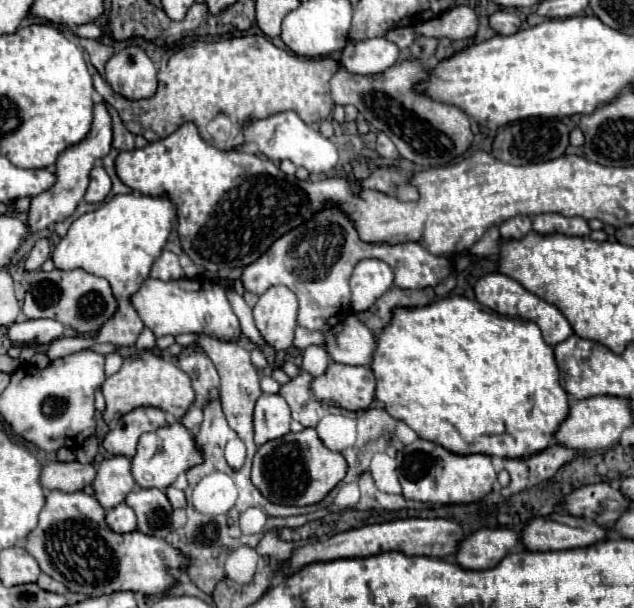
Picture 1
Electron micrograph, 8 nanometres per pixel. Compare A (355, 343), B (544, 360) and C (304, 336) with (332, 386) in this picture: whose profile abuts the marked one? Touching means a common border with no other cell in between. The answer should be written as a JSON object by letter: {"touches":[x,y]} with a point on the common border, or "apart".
{"A":{"touches":[351,364]},"B":{"touches":[375,381]},"C":"apart"}

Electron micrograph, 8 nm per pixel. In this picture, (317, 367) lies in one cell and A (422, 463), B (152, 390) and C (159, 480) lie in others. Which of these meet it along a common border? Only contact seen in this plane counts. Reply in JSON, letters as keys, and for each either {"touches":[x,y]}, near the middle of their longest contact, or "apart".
{"A":"apart","B":"apart","C":"apart"}

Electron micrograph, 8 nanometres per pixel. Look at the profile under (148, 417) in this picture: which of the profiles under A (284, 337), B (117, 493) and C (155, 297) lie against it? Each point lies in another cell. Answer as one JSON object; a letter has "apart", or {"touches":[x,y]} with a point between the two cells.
{"A":"apart","B":{"touches":[122,455]},"C":"apart"}

